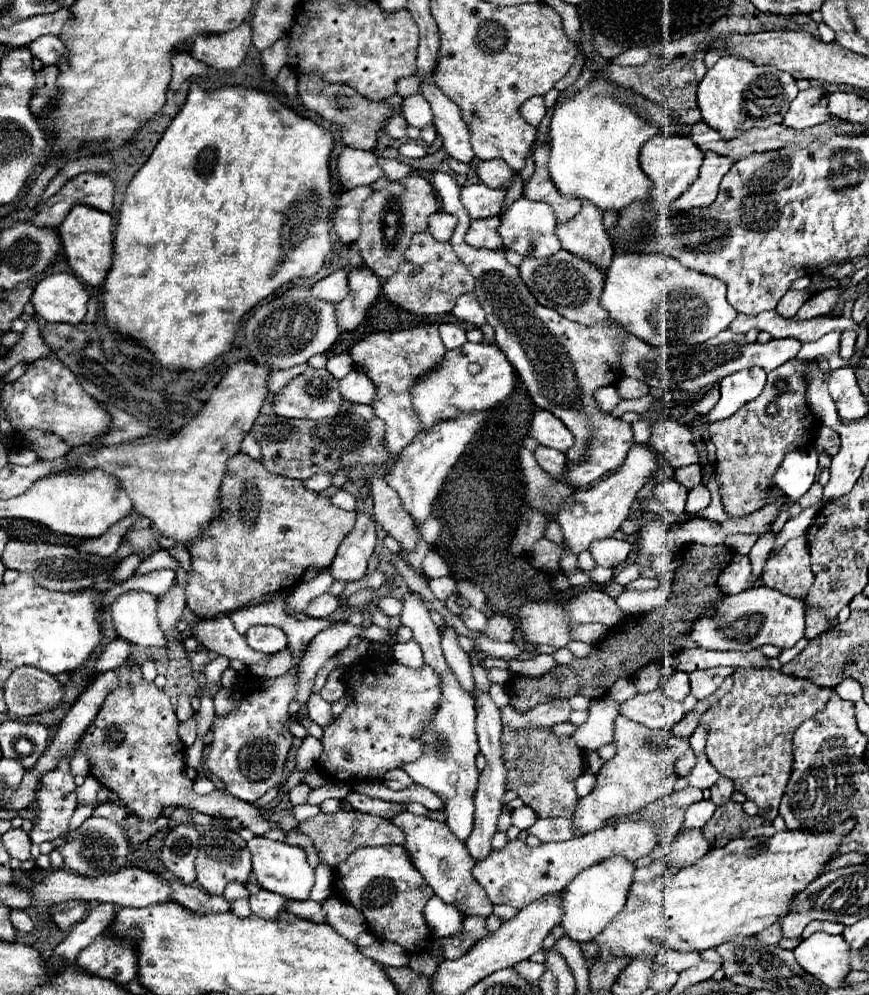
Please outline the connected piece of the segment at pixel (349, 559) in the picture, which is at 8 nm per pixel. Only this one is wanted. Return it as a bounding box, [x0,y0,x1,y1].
[330,514,376,582]

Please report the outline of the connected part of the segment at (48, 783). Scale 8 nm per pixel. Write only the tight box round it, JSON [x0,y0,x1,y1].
[30,750,77,844]

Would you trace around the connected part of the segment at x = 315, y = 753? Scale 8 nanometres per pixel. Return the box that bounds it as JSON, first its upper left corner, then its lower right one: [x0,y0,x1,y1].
[295,735,322,771]

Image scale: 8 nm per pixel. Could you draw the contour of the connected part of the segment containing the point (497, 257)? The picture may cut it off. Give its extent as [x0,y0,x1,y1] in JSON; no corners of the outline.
[434,172,634,488]

